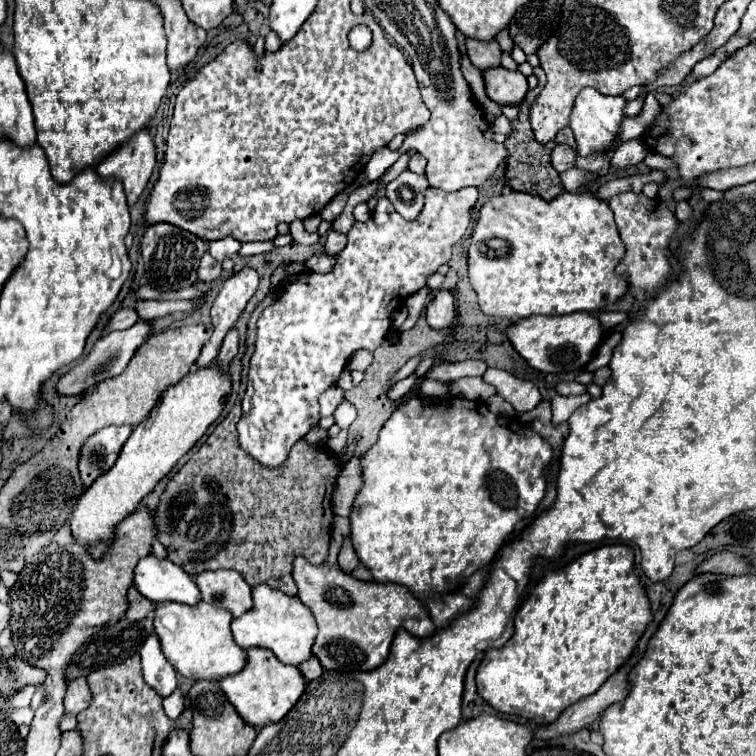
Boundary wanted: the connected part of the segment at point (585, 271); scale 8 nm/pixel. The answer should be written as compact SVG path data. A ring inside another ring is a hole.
M503 192L489 198L477 218L473 242L469 246L469 282L477 292L479 306L487 316L507 318L511 322L529 318L533 314L559 316L571 312L595 312L605 304L625 294L625 280L615 274L617 262L623 258L625 246L619 238L613 210L593 194L563 192L561 196L545 202L533 194Z

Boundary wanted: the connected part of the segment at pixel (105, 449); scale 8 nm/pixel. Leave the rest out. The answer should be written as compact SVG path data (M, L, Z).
M107 426L85 442L79 460L79 472L85 486L91 486L95 478L113 466L113 458L121 452L131 430L131 426Z

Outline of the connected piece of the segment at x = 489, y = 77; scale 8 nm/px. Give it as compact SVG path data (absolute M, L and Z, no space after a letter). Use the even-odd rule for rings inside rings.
M491 68L483 72L487 96L501 106L519 106L529 92L527 76L507 68Z

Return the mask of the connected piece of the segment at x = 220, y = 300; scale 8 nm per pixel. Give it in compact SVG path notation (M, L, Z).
M243 268L241 272L235 272L233 276L229 276L223 282L219 296L215 298L215 302L211 306L213 336L203 346L201 356L195 362L197 368L205 368L213 362L213 358L217 356L217 352L221 348L225 334L233 328L233 324L241 316L245 304L255 294L257 282L259 282L259 278L257 278L257 272L253 268Z

